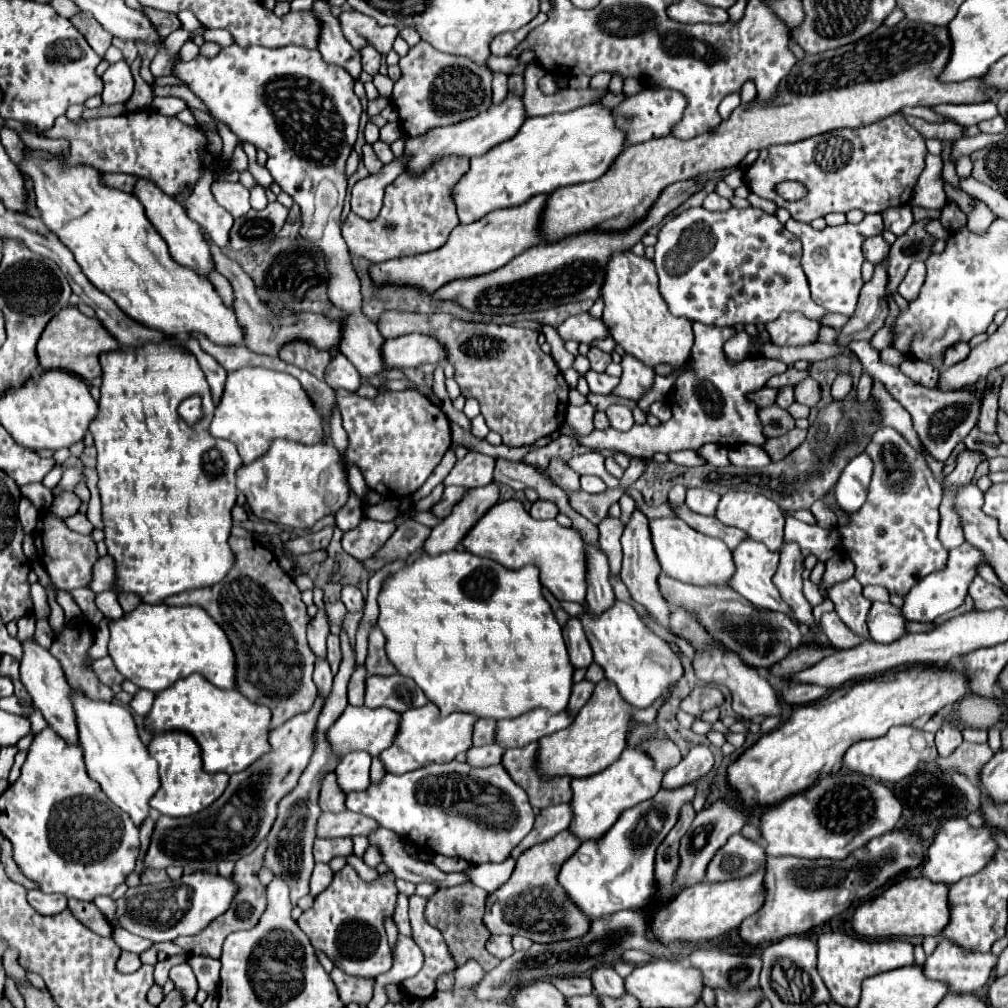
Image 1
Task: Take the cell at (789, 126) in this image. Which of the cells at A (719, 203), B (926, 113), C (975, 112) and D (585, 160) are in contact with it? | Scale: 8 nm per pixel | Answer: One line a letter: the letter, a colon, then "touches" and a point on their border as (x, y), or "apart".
A: apart
B: touches (914, 106)
C: touches (964, 103)
D: touches (591, 180)

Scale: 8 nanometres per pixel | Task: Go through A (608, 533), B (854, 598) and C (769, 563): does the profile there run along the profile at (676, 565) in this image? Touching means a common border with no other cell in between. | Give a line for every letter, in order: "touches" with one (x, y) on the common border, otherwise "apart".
A: apart
B: apart
C: touches (734, 567)

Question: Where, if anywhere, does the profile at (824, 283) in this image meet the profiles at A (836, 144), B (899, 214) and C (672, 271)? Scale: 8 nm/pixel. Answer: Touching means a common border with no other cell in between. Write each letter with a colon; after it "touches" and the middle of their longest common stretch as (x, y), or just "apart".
A: touches (800, 221)
B: touches (882, 221)
C: touches (803, 270)

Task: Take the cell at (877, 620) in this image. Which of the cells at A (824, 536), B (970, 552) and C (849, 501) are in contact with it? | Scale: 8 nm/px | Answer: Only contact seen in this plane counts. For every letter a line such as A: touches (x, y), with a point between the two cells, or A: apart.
A: apart
B: touches (903, 616)
C: apart

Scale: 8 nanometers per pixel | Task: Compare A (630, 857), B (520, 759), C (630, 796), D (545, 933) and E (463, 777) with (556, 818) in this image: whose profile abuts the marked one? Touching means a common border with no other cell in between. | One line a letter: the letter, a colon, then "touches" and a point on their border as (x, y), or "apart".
A: apart
B: touches (553, 804)
C: touches (572, 815)
D: touches (542, 841)
E: touches (526, 835)

